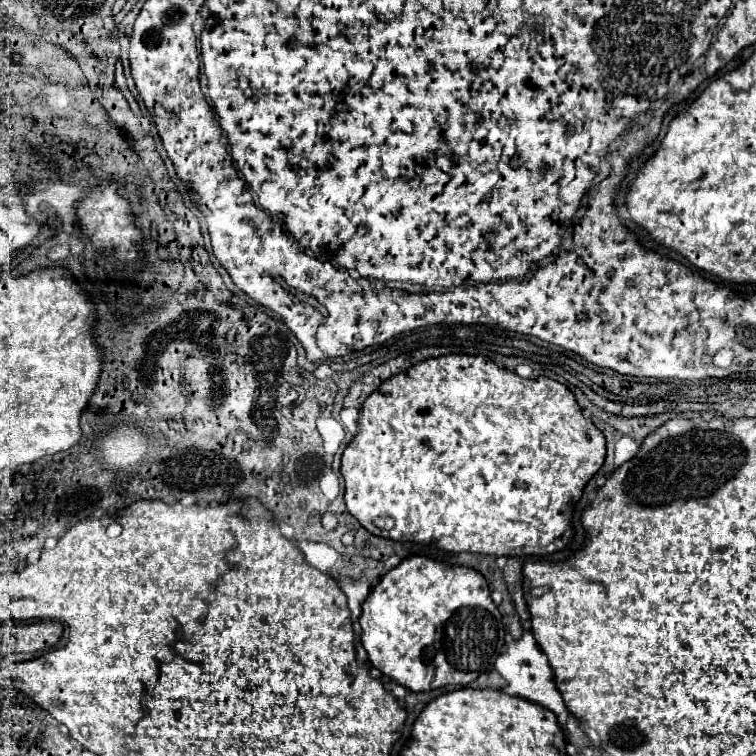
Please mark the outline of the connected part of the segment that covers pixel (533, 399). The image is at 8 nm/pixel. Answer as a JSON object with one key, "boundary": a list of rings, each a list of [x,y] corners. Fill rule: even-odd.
{"boundary":[[[444,355],[434,357],[430,361],[422,361],[412,365],[406,373],[394,375],[390,381],[384,381],[362,405],[358,435],[350,441],[342,455],[342,477],[346,483],[344,501],[348,511],[374,535],[390,537],[394,541],[414,541],[422,545],[436,545],[438,549],[450,553],[484,553],[494,557],[516,557],[516,555],[546,555],[554,551],[562,551],[574,541],[572,527],[572,503],[578,503],[586,483],[596,475],[596,471],[604,465],[606,457],[606,439],[602,431],[588,421],[570,389],[562,383],[552,381],[548,377],[538,379],[522,379],[516,373],[498,367],[490,357],[482,355]],[[380,515],[390,515],[396,525],[392,531],[378,529],[374,519]]]}

